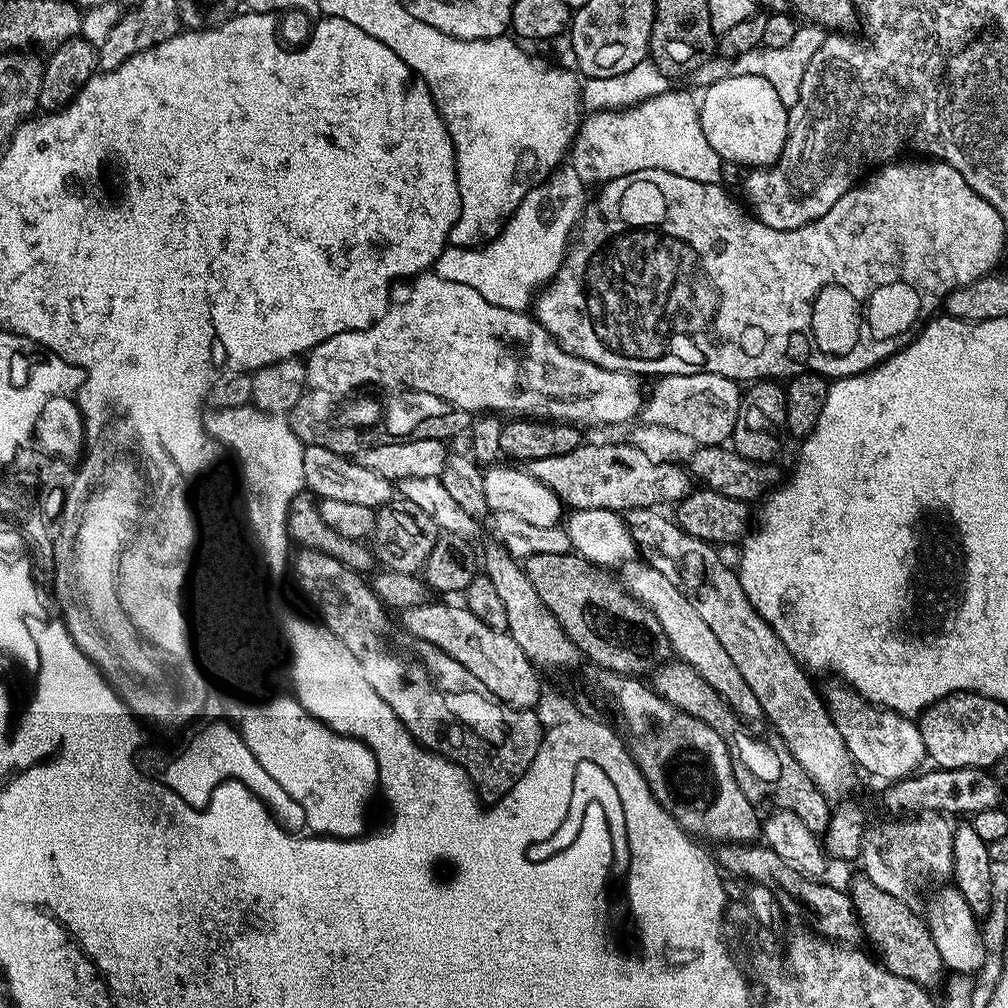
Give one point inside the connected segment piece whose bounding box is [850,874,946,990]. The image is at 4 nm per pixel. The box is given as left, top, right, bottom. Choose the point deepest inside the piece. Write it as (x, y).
(902, 939)

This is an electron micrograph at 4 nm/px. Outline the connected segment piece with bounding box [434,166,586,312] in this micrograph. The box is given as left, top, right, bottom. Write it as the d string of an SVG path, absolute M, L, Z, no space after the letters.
M570 166L557 168L524 195L520 205L495 233L497 236L493 240L491 237L483 247L444 247L434 265L436 276L478 290L478 294L494 306L515 312L525 311L535 301L538 290L553 280L564 264L570 247L568 239L571 236L573 239L574 229L584 215L584 191L586 185L582 178L578 178L578 170Z

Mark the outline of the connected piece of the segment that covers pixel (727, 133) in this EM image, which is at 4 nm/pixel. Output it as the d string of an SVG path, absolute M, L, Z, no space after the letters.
M721 76L721 80L712 85L709 83L703 89L704 100L702 96L698 104L706 142L714 146L721 161L729 164L743 164L752 170L775 164L788 133L788 109L778 98L778 92L766 82L766 78Z

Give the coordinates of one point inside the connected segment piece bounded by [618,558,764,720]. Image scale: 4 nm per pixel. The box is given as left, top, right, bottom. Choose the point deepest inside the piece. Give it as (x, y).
(688, 636)

